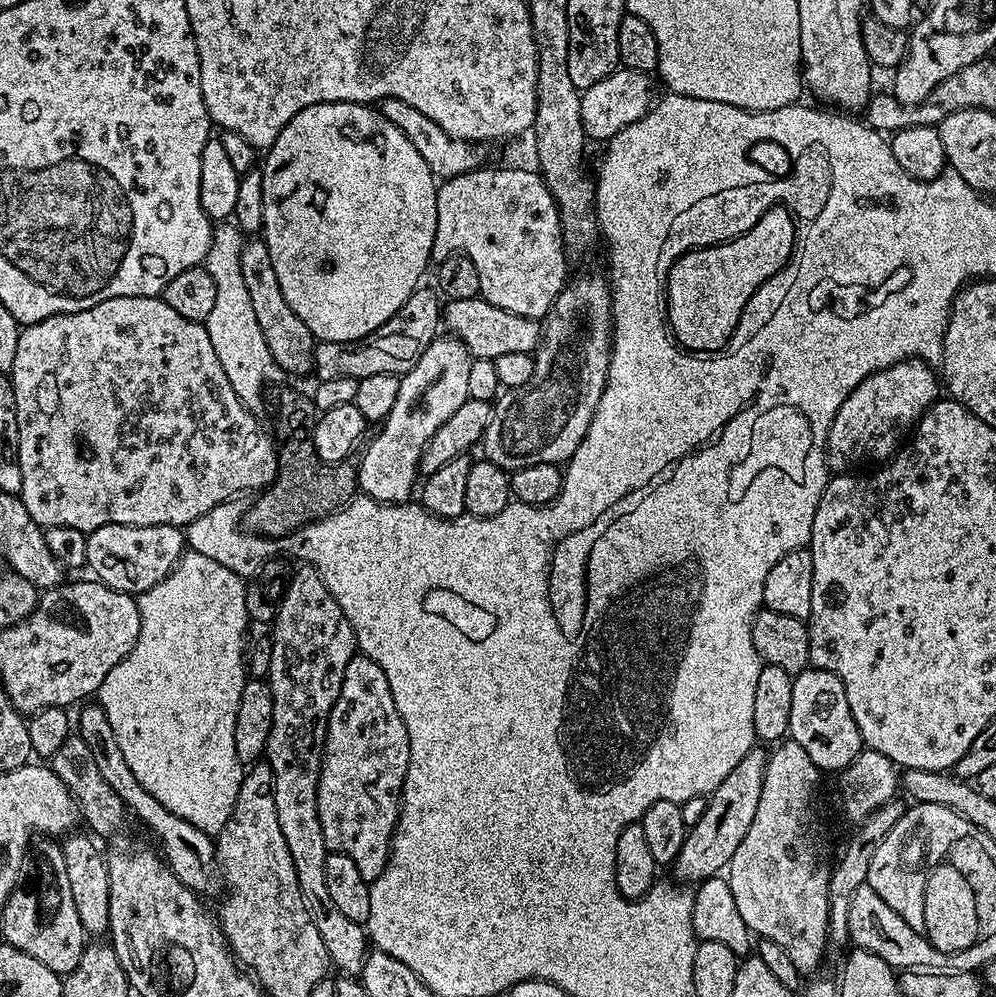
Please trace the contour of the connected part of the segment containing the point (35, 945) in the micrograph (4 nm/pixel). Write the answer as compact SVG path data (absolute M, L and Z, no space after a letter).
M40 838L31 845L24 861L22 875L2 910L4 916L3 939L18 950L38 958L50 966L61 978L78 966L86 947L86 933L82 918L74 907L74 894L70 894L70 878L66 875L66 858L60 844L52 838Z

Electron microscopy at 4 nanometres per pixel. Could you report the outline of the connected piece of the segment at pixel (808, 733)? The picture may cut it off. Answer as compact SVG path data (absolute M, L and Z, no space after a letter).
M809 666L792 677L788 736L806 750L814 766L824 774L843 772L861 752L858 722L854 722L854 714L850 714L850 702L846 702L842 682L832 672Z

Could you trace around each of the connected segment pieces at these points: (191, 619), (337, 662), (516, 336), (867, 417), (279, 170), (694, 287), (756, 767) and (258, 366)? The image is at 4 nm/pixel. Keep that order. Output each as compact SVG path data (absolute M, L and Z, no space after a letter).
M233 498L222 502L218 506L214 506L214 510L210 510L204 516L194 518L194 522L186 525L186 544L191 550L185 551L175 570L166 578L162 578L162 582L150 586L150 590L136 596L136 605L140 615L138 642L134 642L134 650L130 650L130 654L126 654L126 658L122 658L122 662L118 662L118 666L114 666L114 670L110 670L110 674L106 674L98 693L98 703L103 708L106 718L110 718L110 726L118 738L118 747L122 749L122 758L126 758L130 771L134 773L134 778L138 778L140 785L150 794L154 794L154 798L158 798L158 802L162 802L162 806L166 806L166 810L170 810L170 814L178 814L178 818L190 822L190 826L198 826L198 830L202 830L207 836L213 838L220 835L222 826L226 826L226 822L234 810L234 802L238 802L238 790L246 771L245 765L240 763L238 754L234 750L234 726L238 714L238 698L242 698L246 679L244 627L249 627L250 624L248 619L250 596L249 593L244 593L244 584L240 581L240 576L253 575L255 577L260 568L277 555L275 539L255 536L253 532L245 529L242 521L246 504L245 501L242 501L243 499Z
M300 566L293 574L284 597L278 600L276 619L272 621L270 631L272 653L266 679L274 698L274 722L270 726L270 738L264 747L264 756L272 771L272 793L274 810L278 810L278 826L282 826L282 838L286 838L286 846L294 862L294 874L298 874L298 890L302 890L302 902L318 926L318 934L322 934L331 967L335 971L337 968L337 973L359 977L370 951L368 933L365 925L345 918L326 891L326 858L329 850L322 838L322 826L318 822L318 778L330 710L334 710L334 702L338 702L342 678L346 674L346 662L357 655L356 635L346 614L342 614L342 606L338 606L334 594L326 590L326 582L322 582L320 575L307 566Z
M448 300L442 312L447 331L461 340L466 350L477 360L497 360L502 354L535 353L542 339L542 324L539 320L522 318L494 306L489 300Z
M903 360L893 368L884 368L866 377L852 393L842 402L838 414L834 414L834 422L828 431L828 446L826 459L829 469L852 470L855 464L863 460L876 460L875 462L887 462L896 455L905 439L906 433L919 424L920 419L928 413L931 404L935 404L942 384L934 373L933 365L927 364L924 360Z
M315 104L306 106L274 138L271 148L267 149L262 160L262 206L264 207L264 227L262 239L270 250L270 262L274 262L274 274L282 290L282 298L290 302L290 310L306 322L317 341L350 342L369 336L378 326L382 326L410 298L410 294L421 287L424 271L430 267L431 247L438 226L438 202L436 190L437 177L433 176L430 166L422 159L422 154L406 139L406 134L398 126L386 122L386 118L375 107L366 104Z
M784 206L766 208L758 218L758 222L741 236L725 240L722 244L712 244L708 248L694 248L677 258L674 266L668 271L666 299L668 323L676 343L681 348L692 354L716 354L727 349L742 318L742 310L746 310L750 298L770 277L781 272L797 251L798 224L794 216L792 220L787 210L789 211Z
M753 746L745 754L742 762L722 778L722 782L707 797L708 805L698 824L689 827L686 842L682 842L682 850L678 854L674 871L675 879L680 882L701 882L711 876L723 873L734 858L734 850L742 846L742 838L750 830L750 822L754 822L754 813L758 810L758 798L762 798L762 782L767 770L770 755L764 746Z
M220 222L213 227L212 241L208 251L206 267L218 295L214 301L214 310L210 310L208 319L203 321L204 329L210 334L210 343L214 345L214 354L222 362L234 394L254 414L260 414L264 408L264 387L282 376L280 367L266 346L266 338L258 327L258 317L254 315L254 306L250 306L250 294L246 290L246 281L242 278L242 246L245 237L232 222Z

